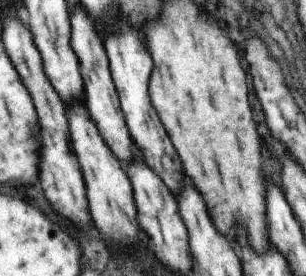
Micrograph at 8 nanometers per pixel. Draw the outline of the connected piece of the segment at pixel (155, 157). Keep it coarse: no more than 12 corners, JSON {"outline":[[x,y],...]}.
{"outline":[[128,25],[104,41],[124,118],[145,165],[176,195],[180,157],[150,103],[154,69]]}

